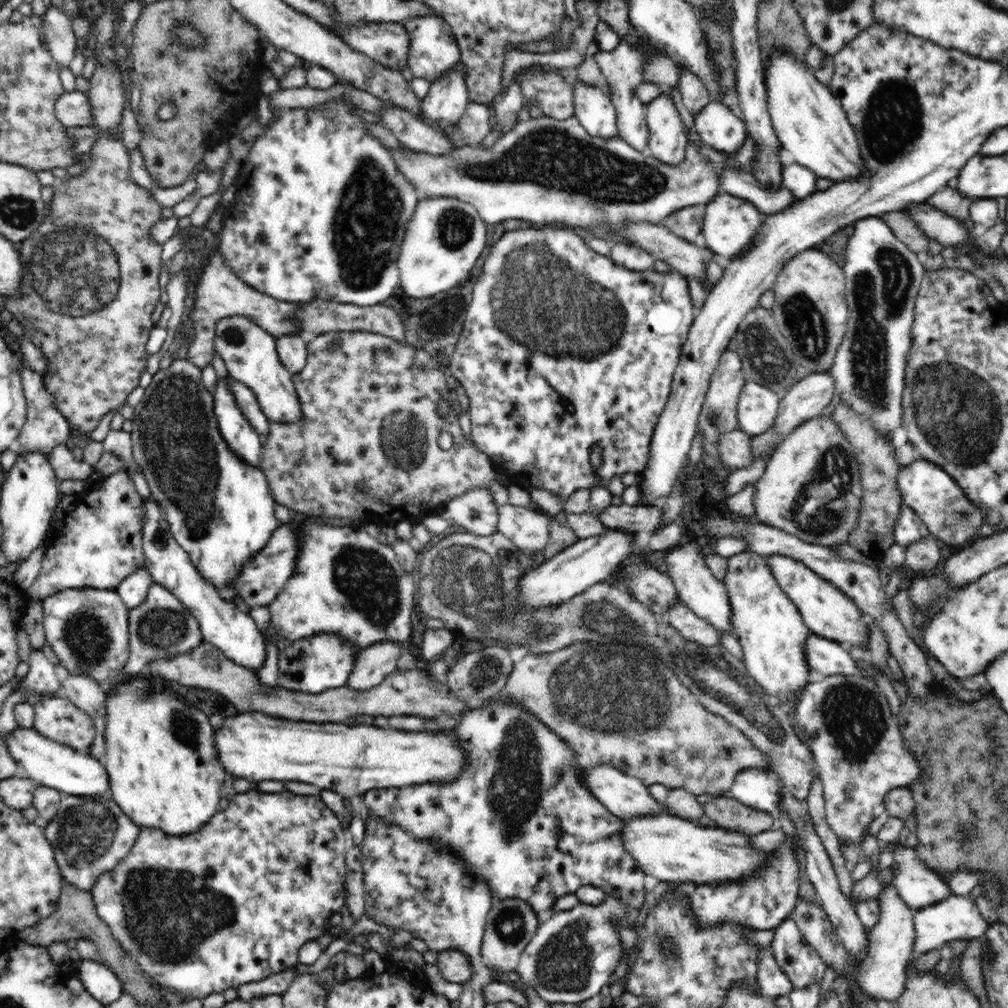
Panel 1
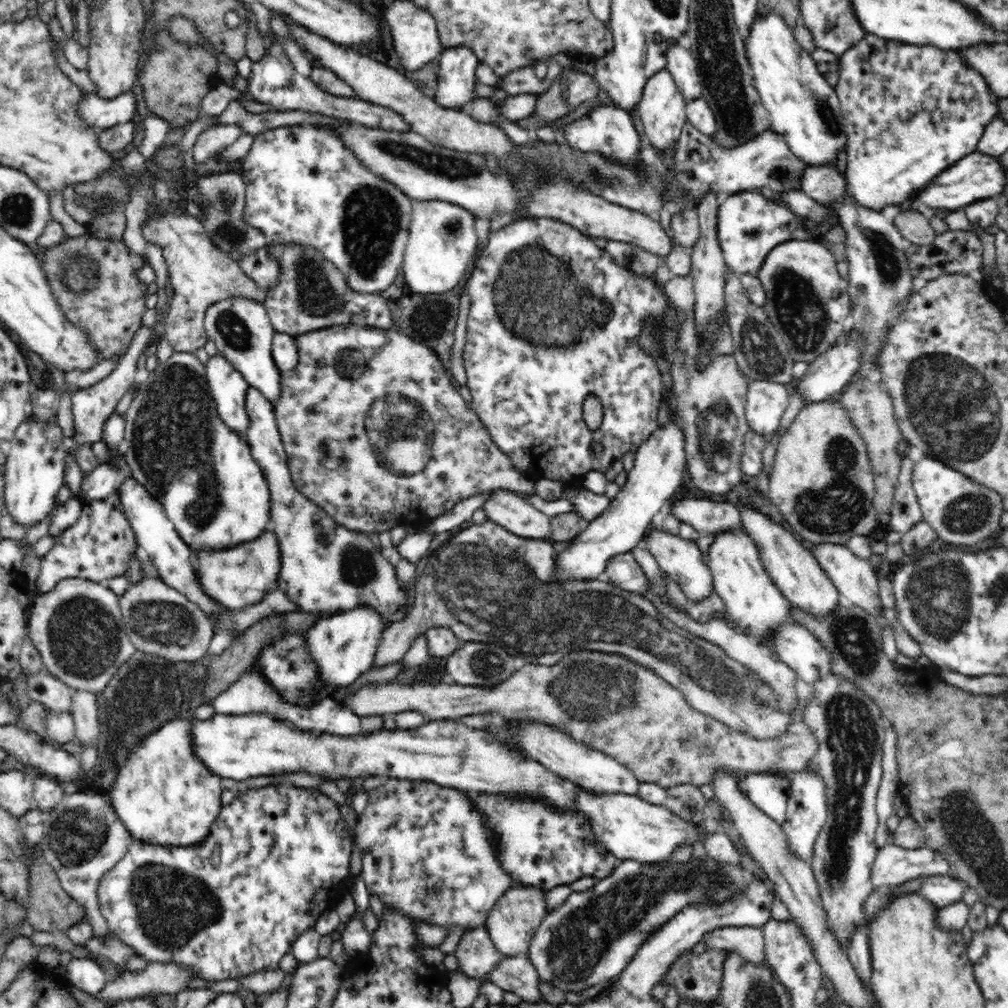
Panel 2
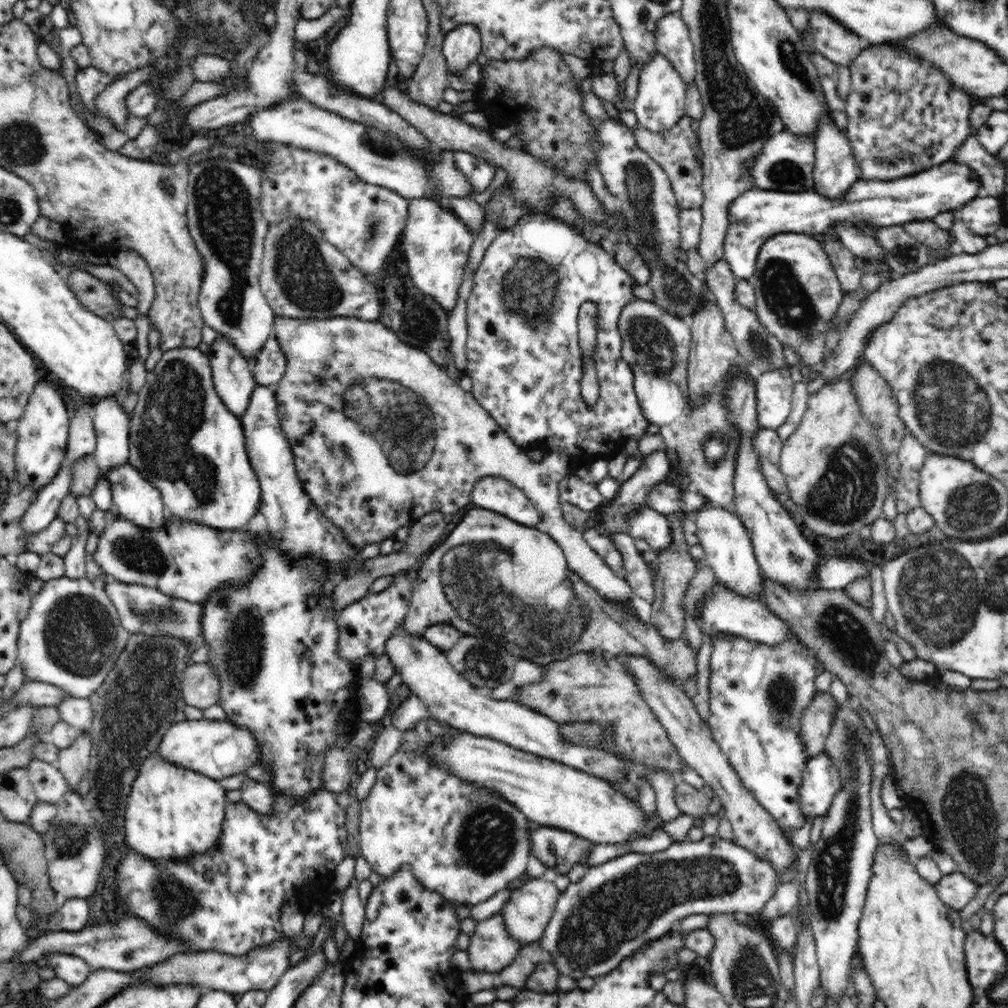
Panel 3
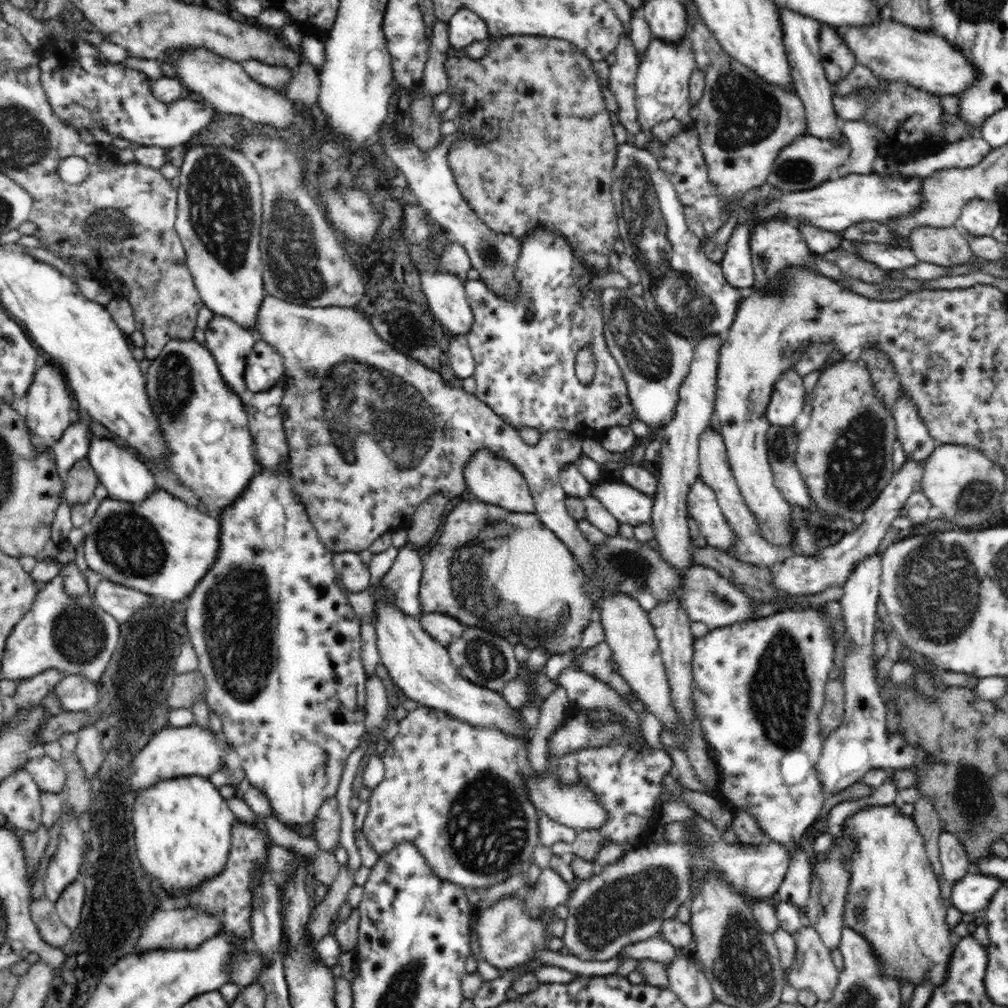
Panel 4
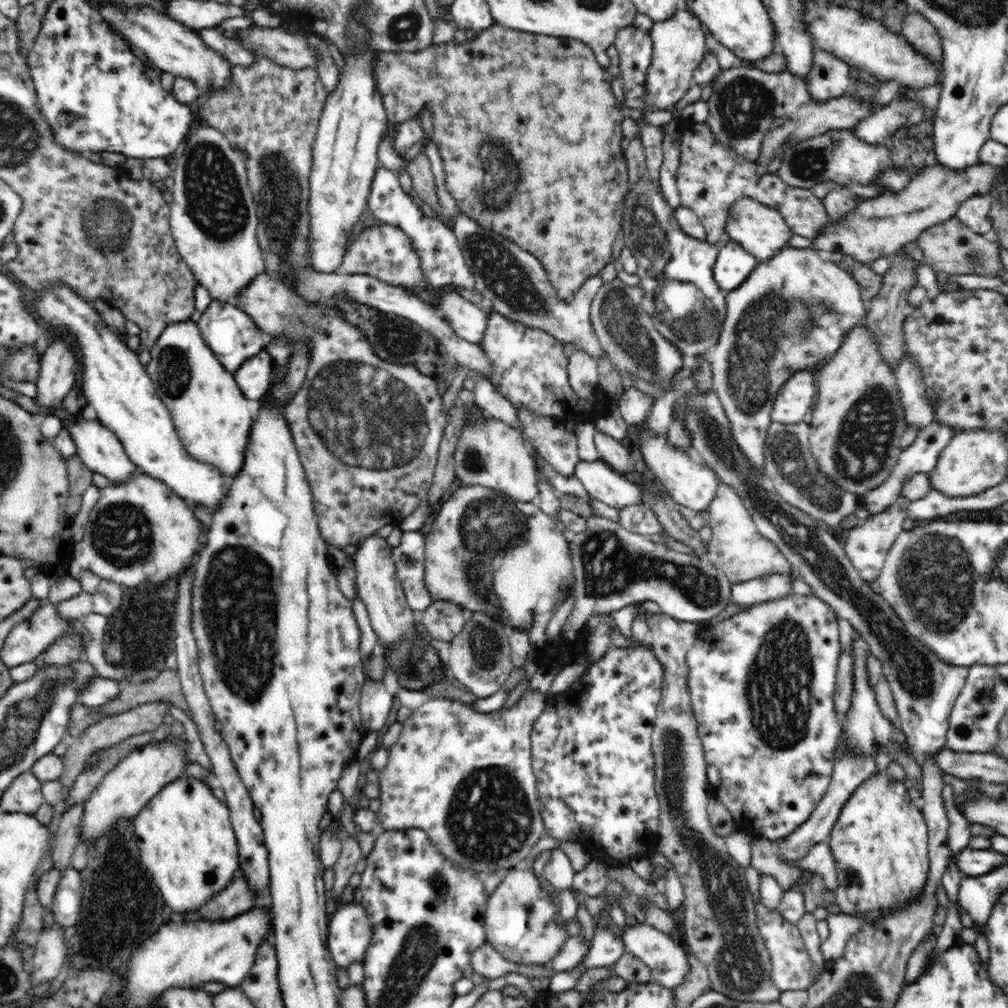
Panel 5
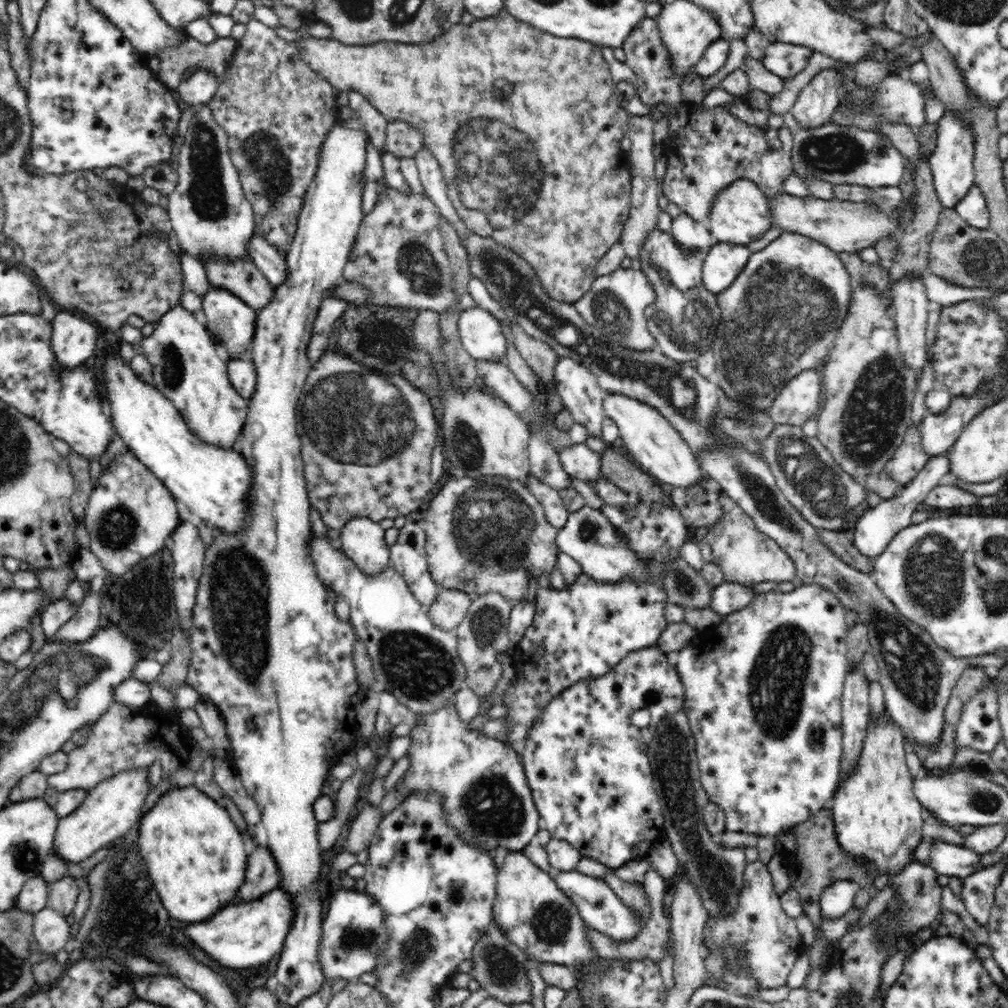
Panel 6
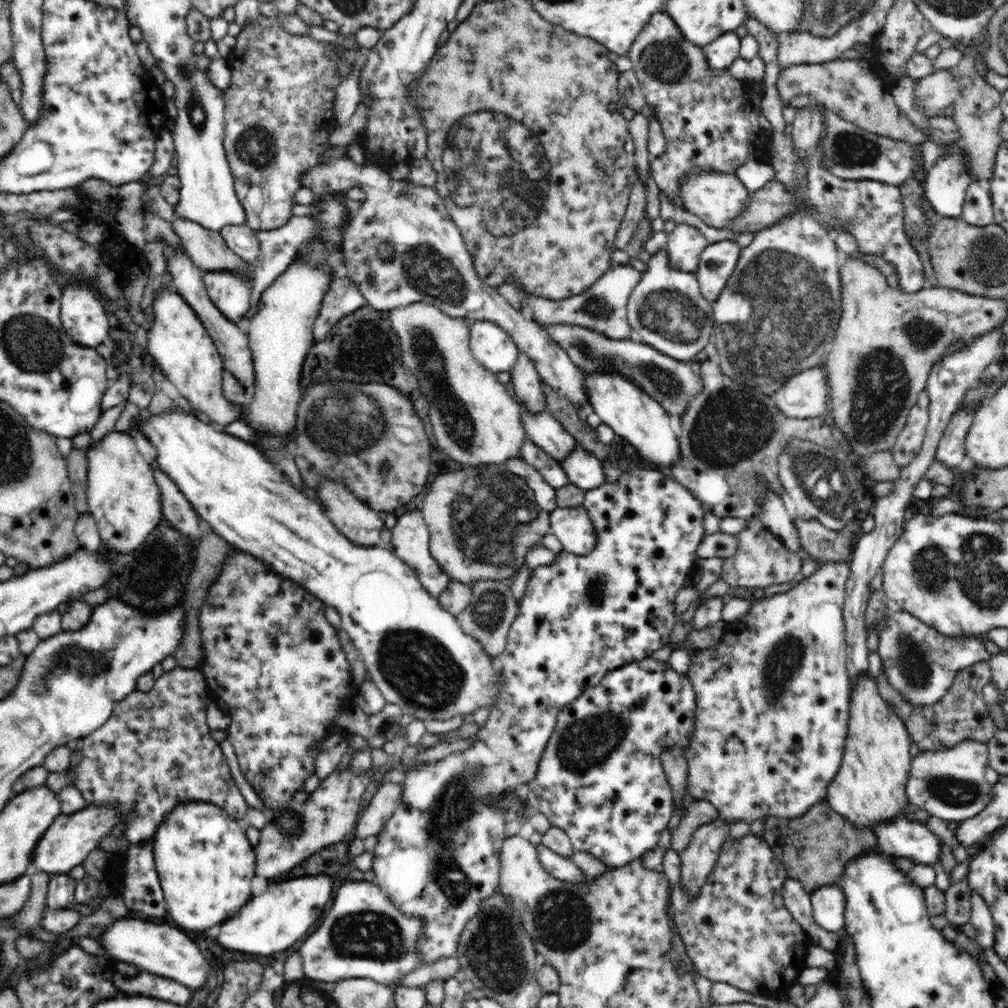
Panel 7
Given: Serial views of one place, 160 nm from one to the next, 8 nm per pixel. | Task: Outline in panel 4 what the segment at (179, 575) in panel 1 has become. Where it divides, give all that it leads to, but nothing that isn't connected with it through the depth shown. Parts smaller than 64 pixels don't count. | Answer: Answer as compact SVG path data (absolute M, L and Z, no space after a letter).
M92 436L87 459L97 474L99 483L106 488L108 497L112 500L136 504L146 501L157 492L156 478L148 470L147 464L144 464L132 450L123 448L118 440Z

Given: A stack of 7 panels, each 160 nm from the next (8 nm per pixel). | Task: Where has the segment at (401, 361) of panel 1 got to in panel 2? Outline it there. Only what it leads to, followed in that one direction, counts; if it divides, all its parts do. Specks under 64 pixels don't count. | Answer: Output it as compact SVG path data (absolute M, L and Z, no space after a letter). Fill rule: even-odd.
M340 324L340 326L330 326L330 328L320 328L320 330L310 330L304 334L294 336L296 347L298 347L298 364L291 371L280 371L280 383L282 383L282 394L274 404L275 417L281 434L286 455L288 455L288 471L292 475L292 483L298 492L306 496L308 500L317 504L328 517L337 524L361 534L378 532L389 532L396 527L408 528L410 526L423 528L429 523L450 512L450 509L460 501L470 499L481 493L490 493L502 489L513 491L522 496L534 496L537 480L530 480L524 473L516 471L510 459L502 453L492 442L490 435L481 423L479 416L473 409L468 409L462 396L452 386L450 382L450 372L444 368L440 358L431 350L419 342L414 342L412 338L398 334L394 330L382 330L380 328L358 328L356 324ZM370 434L370 436L368 436ZM370 442L374 448L370 446ZM391 442L391 443L390 443ZM387 446L387 448L386 448ZM386 448L385 452L378 452ZM380 454L385 454L386 464L389 468L384 468L384 462L378 462L382 458Z

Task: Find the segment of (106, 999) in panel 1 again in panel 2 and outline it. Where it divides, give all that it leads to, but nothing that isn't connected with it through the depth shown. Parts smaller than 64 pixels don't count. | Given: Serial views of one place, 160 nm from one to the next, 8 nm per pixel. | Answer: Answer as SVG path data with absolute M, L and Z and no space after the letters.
M87 958L70 960L66 973L65 984L78 987L90 995L98 995L108 980L106 970L96 961Z

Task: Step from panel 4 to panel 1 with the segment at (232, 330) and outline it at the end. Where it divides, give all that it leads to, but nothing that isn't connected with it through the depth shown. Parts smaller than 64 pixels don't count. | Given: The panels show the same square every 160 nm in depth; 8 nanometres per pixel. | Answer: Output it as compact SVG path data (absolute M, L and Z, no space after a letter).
M227 377L218 378L213 394L213 411L219 431L230 451L246 465L258 467L263 442L256 429L238 408L234 395L227 384Z

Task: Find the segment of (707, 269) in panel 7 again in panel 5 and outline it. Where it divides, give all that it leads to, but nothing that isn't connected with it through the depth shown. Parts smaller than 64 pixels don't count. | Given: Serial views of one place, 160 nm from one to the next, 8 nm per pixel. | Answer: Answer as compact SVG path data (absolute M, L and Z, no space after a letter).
M730 240L720 250L712 275L718 286L728 292L738 288L758 263L758 259L748 253L740 243Z

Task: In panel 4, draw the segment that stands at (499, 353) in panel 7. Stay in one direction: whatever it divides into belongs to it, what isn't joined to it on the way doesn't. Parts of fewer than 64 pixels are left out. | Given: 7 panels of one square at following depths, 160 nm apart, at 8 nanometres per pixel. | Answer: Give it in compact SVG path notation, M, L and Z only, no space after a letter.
M420 271L419 275L431 313L454 335L466 335L474 316L462 279L447 271Z

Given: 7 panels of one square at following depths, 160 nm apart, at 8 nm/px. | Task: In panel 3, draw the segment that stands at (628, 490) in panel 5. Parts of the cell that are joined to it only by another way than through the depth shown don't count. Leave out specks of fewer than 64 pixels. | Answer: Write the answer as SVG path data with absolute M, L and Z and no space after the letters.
M649 506L629 519L629 534L636 540L645 540L658 553L672 544L671 523L668 518Z

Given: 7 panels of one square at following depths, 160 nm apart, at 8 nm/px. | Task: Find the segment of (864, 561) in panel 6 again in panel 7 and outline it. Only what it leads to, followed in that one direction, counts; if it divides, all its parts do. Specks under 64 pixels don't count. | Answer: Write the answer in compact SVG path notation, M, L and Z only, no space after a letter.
M794 519L803 548L820 562L851 560L854 539L842 531L832 531L817 521Z

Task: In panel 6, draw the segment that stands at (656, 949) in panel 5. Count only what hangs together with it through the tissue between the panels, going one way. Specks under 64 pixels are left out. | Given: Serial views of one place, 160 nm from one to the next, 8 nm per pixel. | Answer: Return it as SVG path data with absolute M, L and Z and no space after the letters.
M576 869L570 872L558 870L551 872L557 887L565 892L575 904L580 916L587 922L590 928L597 932L607 934L610 939L618 943L625 943L636 939L643 932L644 920L638 919L624 901L616 895L606 881L582 875Z

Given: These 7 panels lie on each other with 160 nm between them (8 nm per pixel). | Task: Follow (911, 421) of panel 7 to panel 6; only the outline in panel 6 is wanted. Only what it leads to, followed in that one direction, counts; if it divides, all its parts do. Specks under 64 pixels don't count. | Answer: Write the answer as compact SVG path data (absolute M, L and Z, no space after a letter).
M920 424L918 427L908 426L902 444L883 469L888 477L902 487L917 478L930 460L928 454L922 451L919 428Z

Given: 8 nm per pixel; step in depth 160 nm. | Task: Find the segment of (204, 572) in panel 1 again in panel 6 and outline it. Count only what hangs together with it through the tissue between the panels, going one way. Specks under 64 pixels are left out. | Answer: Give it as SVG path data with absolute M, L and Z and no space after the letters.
M180 304L160 318L154 325L153 333L141 340L138 351L143 353L152 365L155 387L180 411L190 432L206 444L220 446L220 449L232 449L246 420L248 399L240 396L234 385L230 383L227 357L215 343L208 329L198 323L192 313Z

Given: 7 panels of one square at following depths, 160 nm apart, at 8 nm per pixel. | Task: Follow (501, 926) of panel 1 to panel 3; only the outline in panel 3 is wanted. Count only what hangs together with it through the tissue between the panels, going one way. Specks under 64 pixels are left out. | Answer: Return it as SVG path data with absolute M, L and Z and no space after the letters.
M549 877L529 878L522 886L512 890L509 899L500 910L506 931L512 934L512 939L522 945L530 945L540 940L556 908L560 893Z

